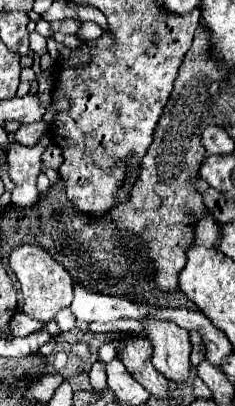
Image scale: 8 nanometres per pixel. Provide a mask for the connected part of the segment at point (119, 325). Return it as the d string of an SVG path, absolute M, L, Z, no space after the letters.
M120 319L110 323L90 323L88 327L95 334L121 331L130 331L138 335L144 335L145 333L143 324L134 319Z

